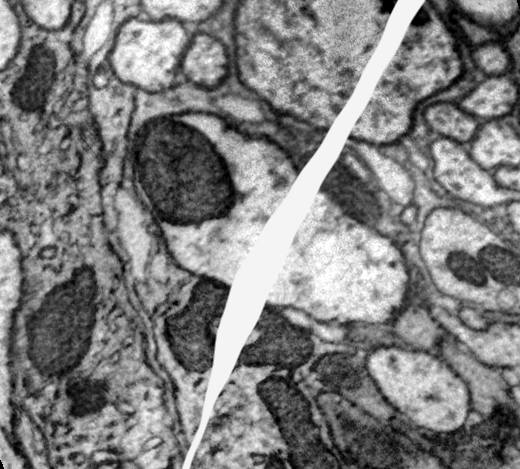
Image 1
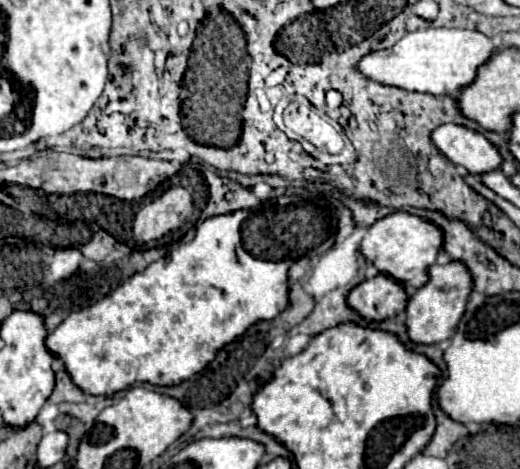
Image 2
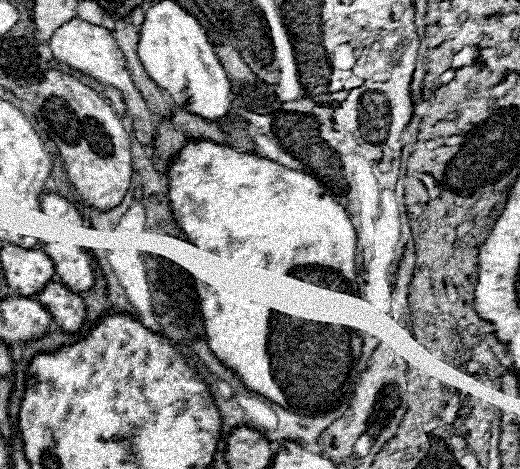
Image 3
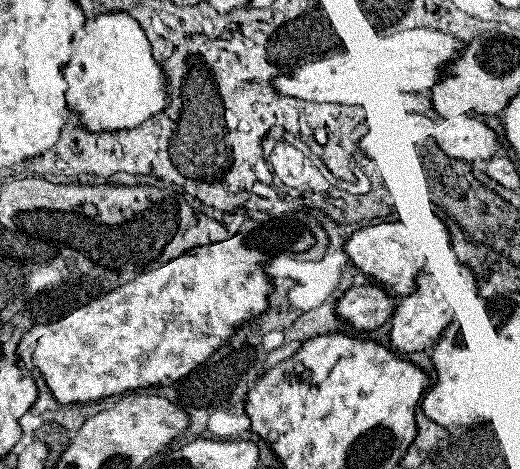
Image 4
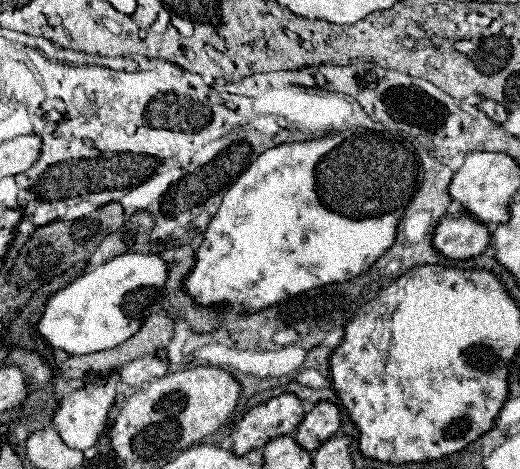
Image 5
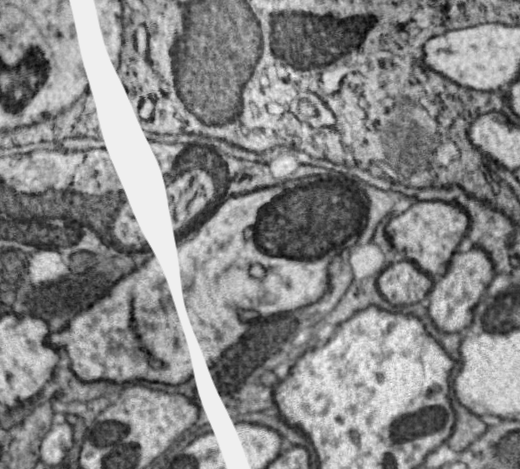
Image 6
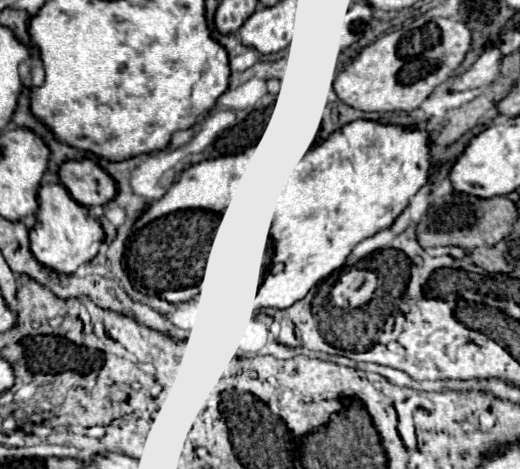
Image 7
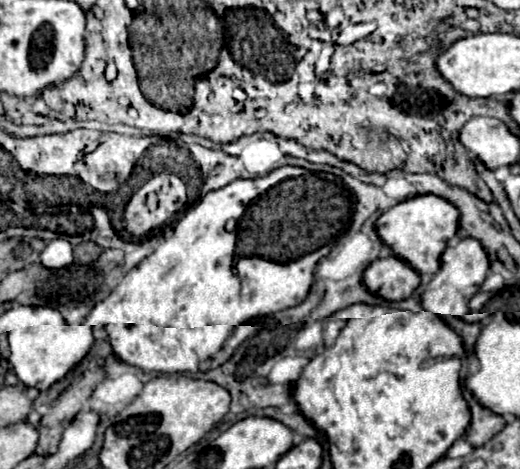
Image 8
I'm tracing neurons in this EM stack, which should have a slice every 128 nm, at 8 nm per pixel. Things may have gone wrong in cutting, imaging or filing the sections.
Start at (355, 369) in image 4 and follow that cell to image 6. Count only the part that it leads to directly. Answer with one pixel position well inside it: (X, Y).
(375, 400)

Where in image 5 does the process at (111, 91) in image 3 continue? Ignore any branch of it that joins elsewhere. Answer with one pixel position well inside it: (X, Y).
(146, 367)

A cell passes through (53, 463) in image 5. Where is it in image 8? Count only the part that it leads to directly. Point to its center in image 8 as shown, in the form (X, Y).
(5, 450)

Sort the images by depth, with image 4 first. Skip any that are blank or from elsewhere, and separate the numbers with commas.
4, 2, 6, 8, 7, 1, 3, 5

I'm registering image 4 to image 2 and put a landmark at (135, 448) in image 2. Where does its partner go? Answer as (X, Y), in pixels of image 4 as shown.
(136, 446)

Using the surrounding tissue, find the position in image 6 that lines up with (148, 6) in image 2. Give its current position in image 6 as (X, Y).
(162, 2)

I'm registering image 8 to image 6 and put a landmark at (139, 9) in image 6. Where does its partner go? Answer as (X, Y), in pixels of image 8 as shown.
(113, 15)

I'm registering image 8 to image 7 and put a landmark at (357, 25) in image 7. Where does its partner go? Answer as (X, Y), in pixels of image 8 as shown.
(220, 457)

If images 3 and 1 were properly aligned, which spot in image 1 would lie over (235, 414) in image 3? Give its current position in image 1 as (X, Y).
(216, 83)

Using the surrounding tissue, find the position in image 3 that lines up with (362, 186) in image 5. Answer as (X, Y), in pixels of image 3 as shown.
(307, 364)

